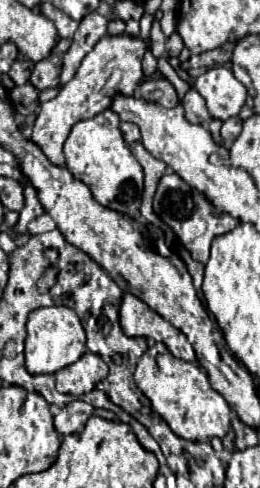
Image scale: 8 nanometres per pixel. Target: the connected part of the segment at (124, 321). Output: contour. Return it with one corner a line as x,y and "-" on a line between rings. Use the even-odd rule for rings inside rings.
125,293
121,299
119,323
127,337
149,337
153,341
163,341
175,357
195,361
195,351
185,335
131,293

